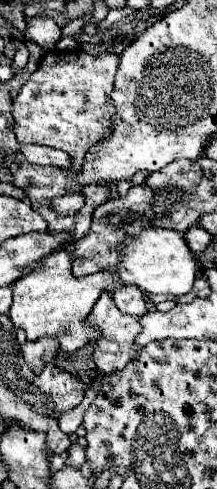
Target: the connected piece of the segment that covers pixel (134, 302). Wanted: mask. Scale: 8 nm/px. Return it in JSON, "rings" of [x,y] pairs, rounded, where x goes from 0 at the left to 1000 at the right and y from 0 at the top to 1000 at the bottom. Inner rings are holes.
{"rings":[[[590,583],[590,587],[544,587],[535,595],[516,595],[516,611],[535,620],[535,628],[562,636],[562,640],[590,640],[590,644],[654,644],[673,640],[673,611],[664,611],[664,599],[618,587],[618,583]]]}

